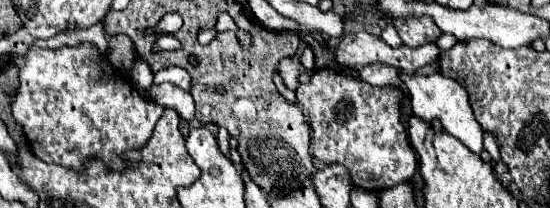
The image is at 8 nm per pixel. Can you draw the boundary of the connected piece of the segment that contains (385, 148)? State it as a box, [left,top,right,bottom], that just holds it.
[296,69,416,191]

